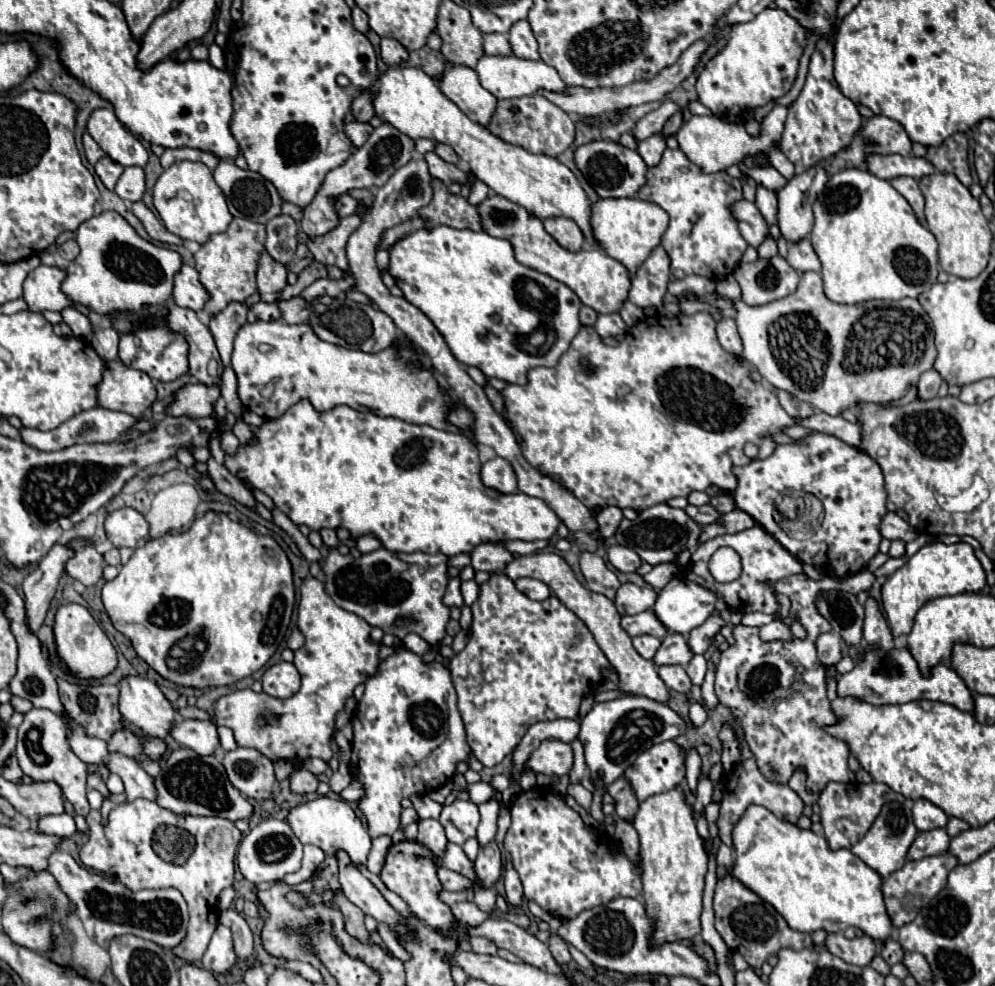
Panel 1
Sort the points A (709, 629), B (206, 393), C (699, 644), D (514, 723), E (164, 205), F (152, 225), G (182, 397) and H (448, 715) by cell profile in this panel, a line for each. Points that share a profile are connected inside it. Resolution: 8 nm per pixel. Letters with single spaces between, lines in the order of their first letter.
A C
B G
D
E
F
H

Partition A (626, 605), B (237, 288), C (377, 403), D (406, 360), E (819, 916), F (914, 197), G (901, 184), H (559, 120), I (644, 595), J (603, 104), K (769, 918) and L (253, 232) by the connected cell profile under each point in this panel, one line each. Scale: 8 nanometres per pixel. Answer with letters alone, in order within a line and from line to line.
A I
B L
C D
E
F G
H
J
K

